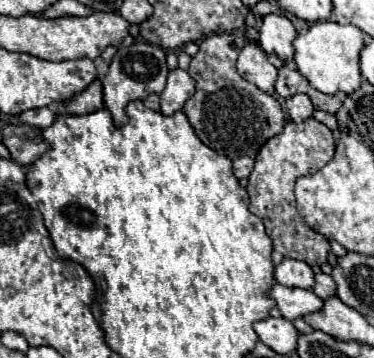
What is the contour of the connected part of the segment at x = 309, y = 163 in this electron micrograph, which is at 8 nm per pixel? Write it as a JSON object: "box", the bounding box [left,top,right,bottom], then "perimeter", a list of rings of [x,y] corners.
{"box":[246,117,336,265],"perimeter":[[[310,117],[302,121],[302,125],[288,121],[282,133],[268,139],[256,155],[256,167],[252,169],[246,187],[250,195],[250,211],[262,219],[274,249],[280,251],[284,257],[300,259],[308,265],[326,263],[326,255],[330,251],[328,239],[312,231],[300,217],[294,201],[294,181],[300,175],[310,175],[322,169],[334,157],[334,147],[336,143],[332,131],[324,123]]]}

